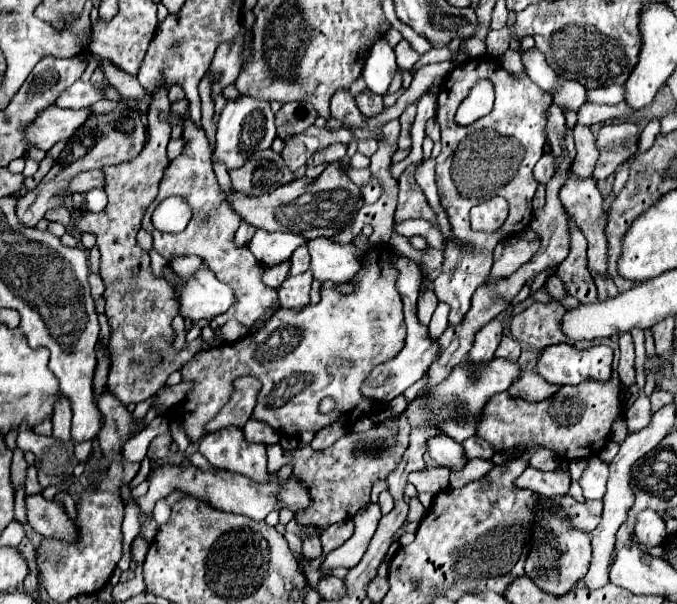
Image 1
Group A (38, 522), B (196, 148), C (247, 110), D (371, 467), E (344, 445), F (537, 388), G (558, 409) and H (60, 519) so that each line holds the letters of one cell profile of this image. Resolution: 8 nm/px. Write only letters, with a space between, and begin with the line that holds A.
A H
B
C
D E
F
G

